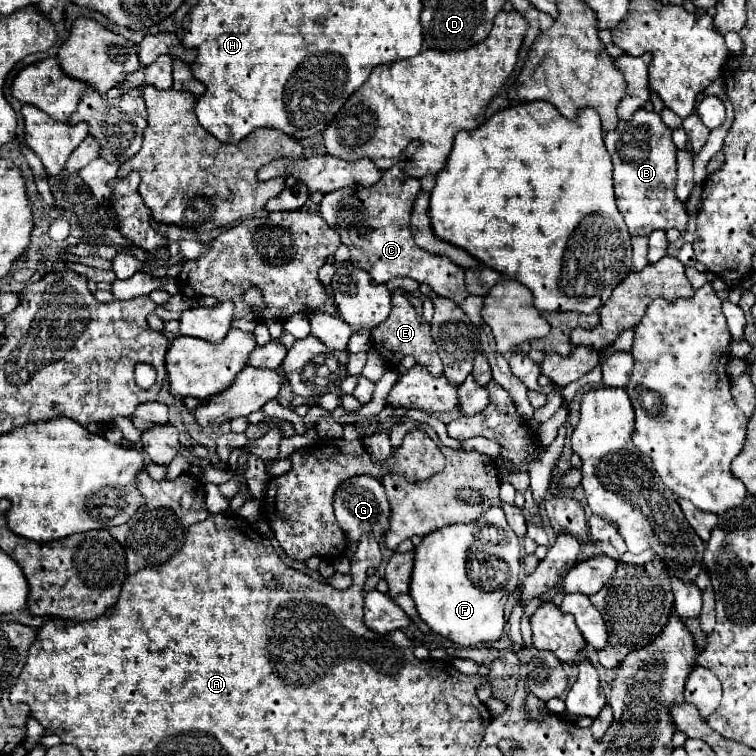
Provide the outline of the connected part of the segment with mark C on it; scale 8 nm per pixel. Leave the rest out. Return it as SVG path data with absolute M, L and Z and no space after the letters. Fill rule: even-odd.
M409 179L401 189L391 189L381 183L375 183L373 187L353 187L353 191L335 191L333 195L323 197L319 205L319 213L331 227L337 227L337 233L341 235L341 243L345 243L351 251L351 263L359 269L369 271L375 283L387 283L393 277L411 277L417 283L429 285L439 297L449 297L457 305L461 305L463 311L469 315L471 323L481 331L481 347L485 357L489 359L493 379L513 397L519 415L523 419L529 419L533 415L533 407L527 399L527 387L517 377L513 377L505 357L493 351L493 333L479 315L483 307L483 297L475 297L467 293L464 282L465 270L451 263L449 257L429 255L427 251L421 251L413 243L413 235L409 231L409 217L419 189L421 189L419 181Z

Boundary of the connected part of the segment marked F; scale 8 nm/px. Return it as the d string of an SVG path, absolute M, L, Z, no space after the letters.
M501 507L487 509L479 519L467 525L441 527L423 537L413 549L413 573L409 595L415 601L419 617L453 643L475 647L497 641L503 633L503 605L509 599L505 589L519 585L521 541L507 525Z

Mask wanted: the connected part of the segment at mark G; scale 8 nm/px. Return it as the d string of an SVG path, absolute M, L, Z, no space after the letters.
M355 475L351 479L345 479L345 483L341 483L335 491L333 509L349 541L359 541L359 537L369 531L373 531L375 539L381 539L385 529L389 527L389 503L385 497L385 489L379 479L369 475Z

